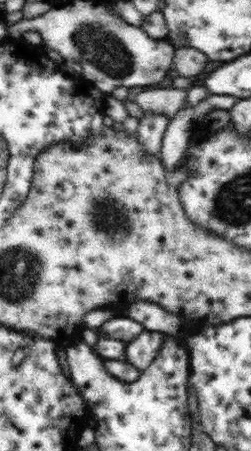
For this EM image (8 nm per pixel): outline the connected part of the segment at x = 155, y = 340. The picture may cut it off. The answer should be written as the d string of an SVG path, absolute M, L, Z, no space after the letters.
M143 331L134 341L126 344L126 362L145 371L160 355L165 342L165 334Z

